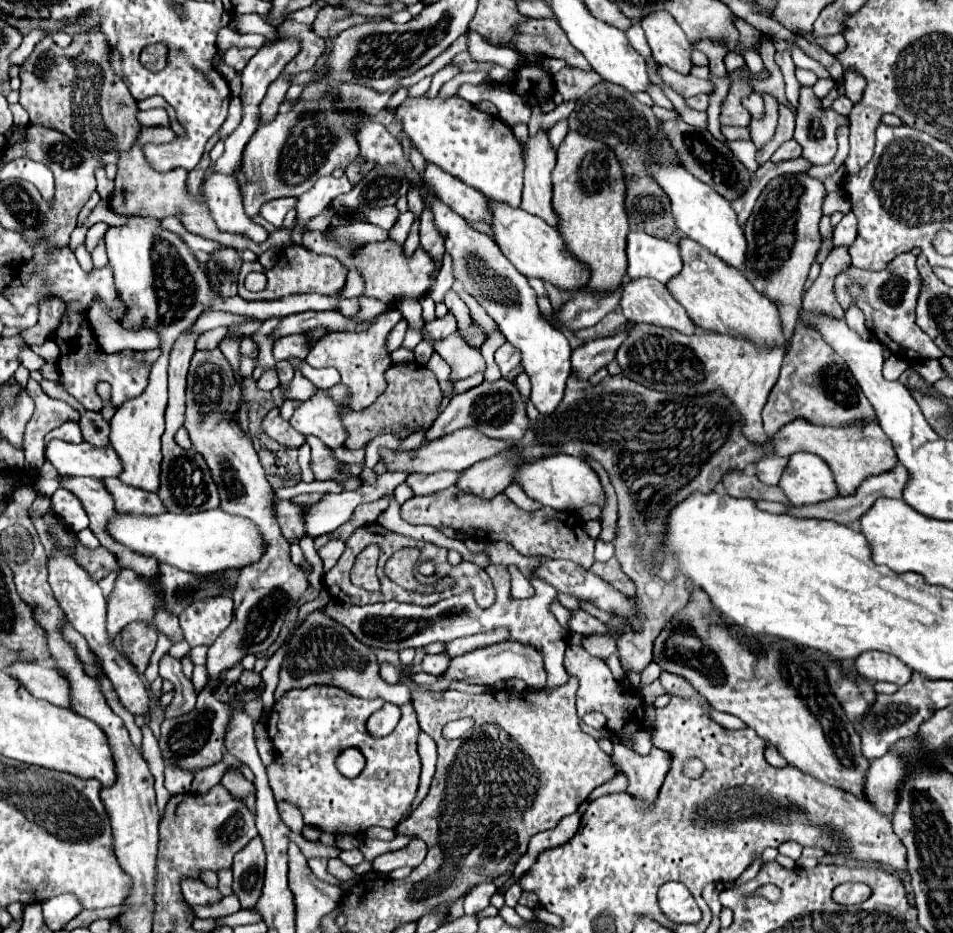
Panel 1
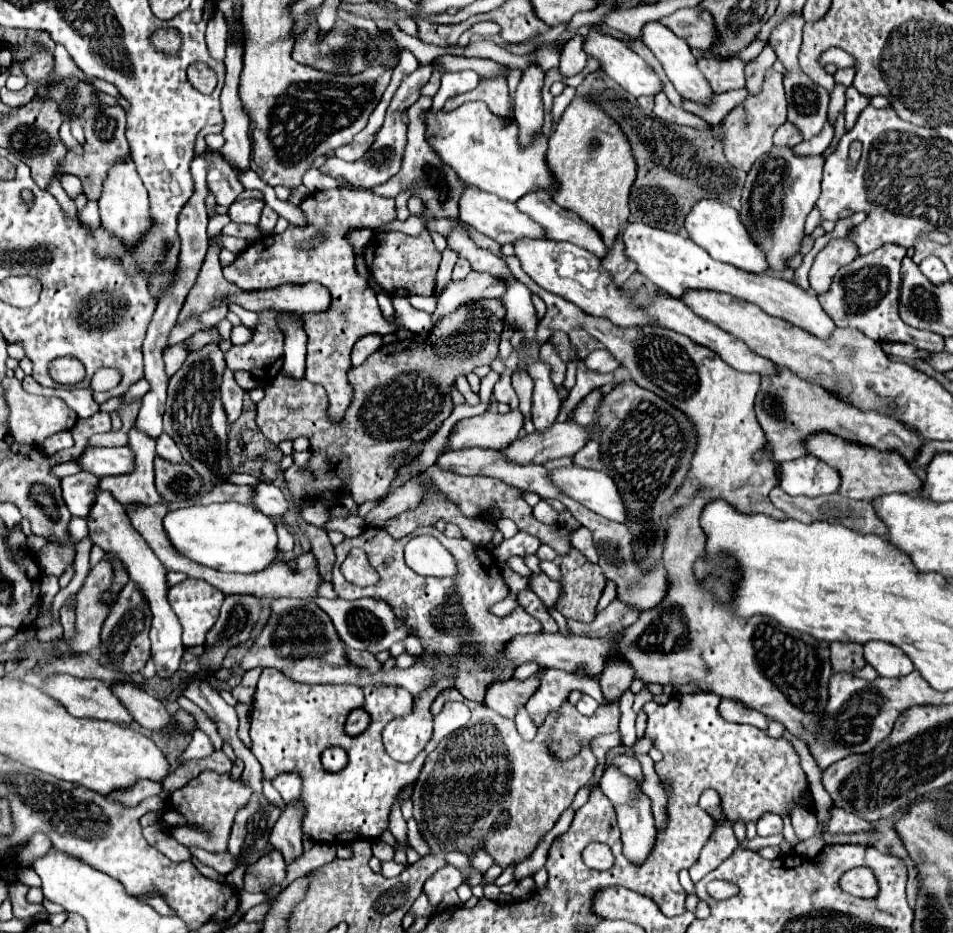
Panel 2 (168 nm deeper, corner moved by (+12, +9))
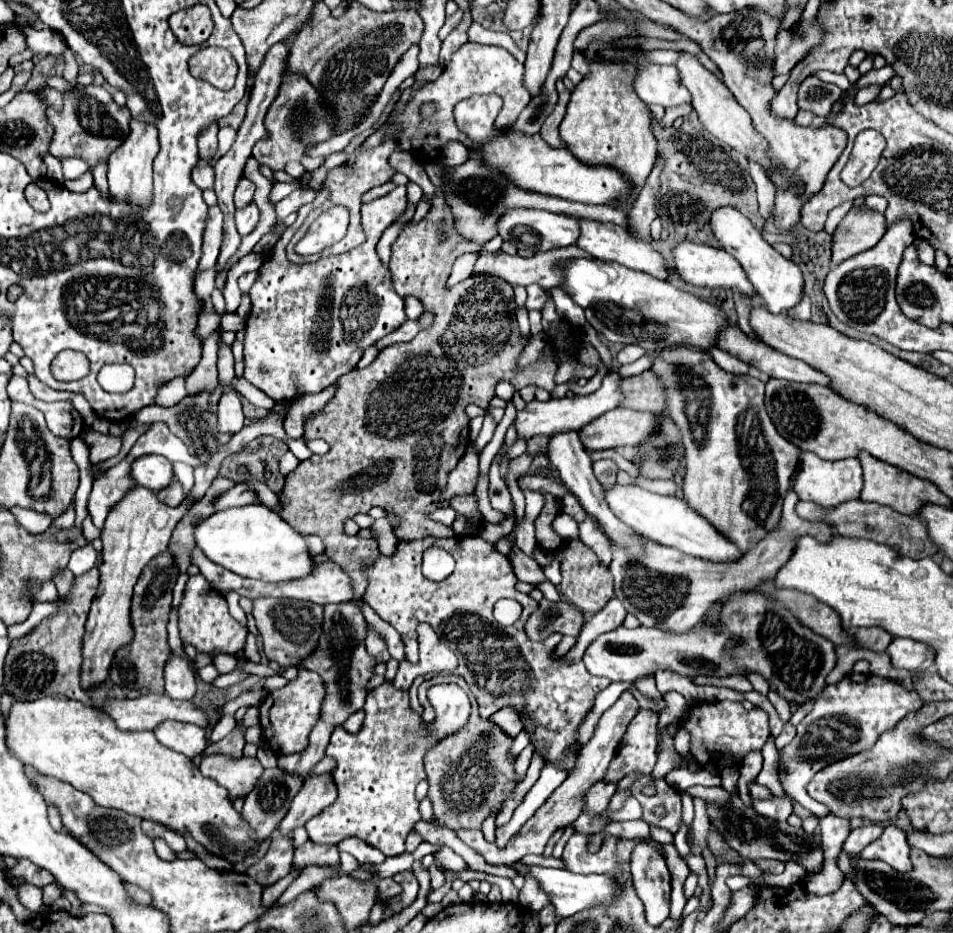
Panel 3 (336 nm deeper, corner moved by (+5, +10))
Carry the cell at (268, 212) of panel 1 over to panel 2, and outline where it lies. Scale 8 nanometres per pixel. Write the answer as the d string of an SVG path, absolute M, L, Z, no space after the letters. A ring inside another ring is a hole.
M240 199L240 201L234 201L230 205L230 219L234 223L250 223L250 225L258 225L260 221L260 213L264 209L264 199Z

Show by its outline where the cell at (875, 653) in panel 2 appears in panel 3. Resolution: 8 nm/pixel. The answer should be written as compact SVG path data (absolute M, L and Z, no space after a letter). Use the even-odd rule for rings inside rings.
M895 638L887 648L891 664L903 670L927 670L935 662L935 650L913 638Z

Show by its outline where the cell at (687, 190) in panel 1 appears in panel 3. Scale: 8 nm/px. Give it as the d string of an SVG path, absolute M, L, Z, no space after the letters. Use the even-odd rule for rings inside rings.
M719 208L719 210L715 210L715 214L711 218L711 228L713 228L717 242L721 242L721 246L725 248L725 252L729 252L731 256L735 256L739 260L749 282L753 284L755 292L761 296L765 308L771 314L789 312L791 308L795 308L801 302L801 298L805 294L803 292L805 282L803 282L803 274L801 274L799 266L793 264L793 260L783 258L779 252L775 252L763 240L761 232L747 220L747 216L743 216L735 208Z

